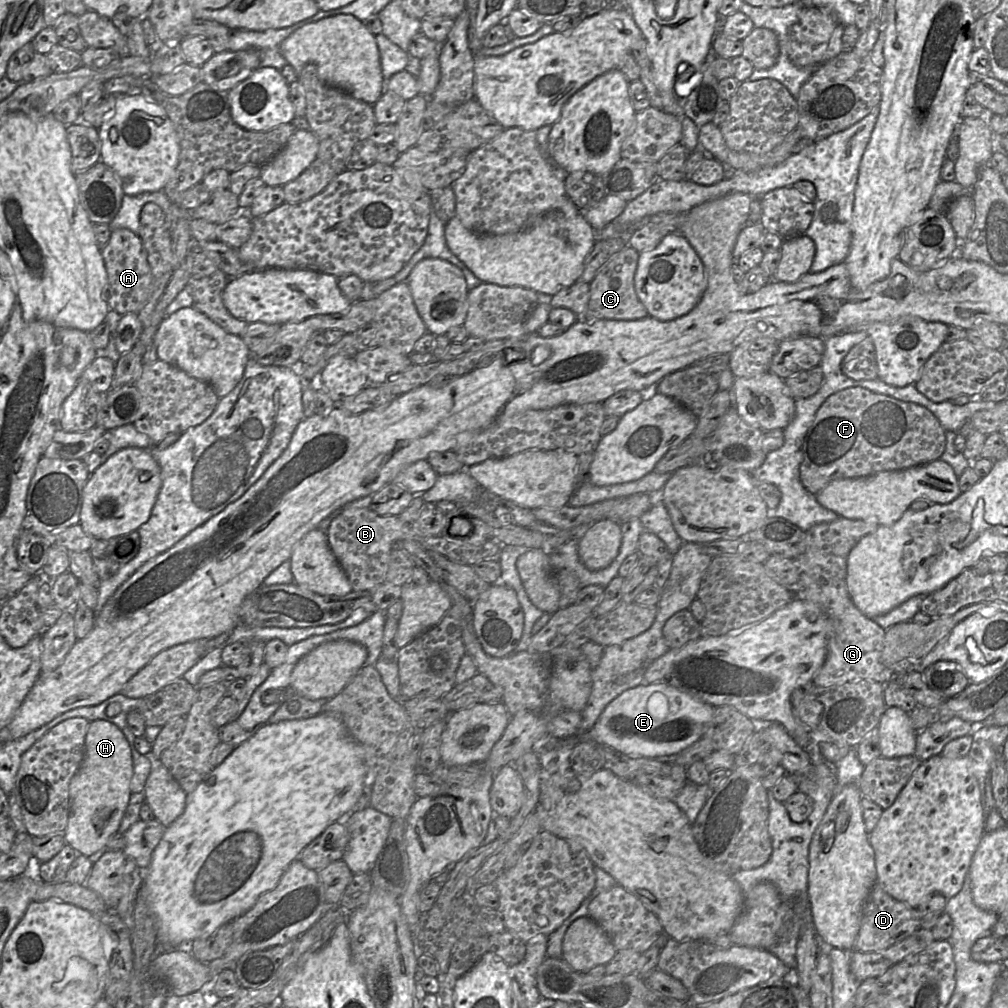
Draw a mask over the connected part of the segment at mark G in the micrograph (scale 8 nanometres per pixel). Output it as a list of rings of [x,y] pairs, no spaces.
[[[843,517],[816,524],[806,531],[805,551],[794,558],[799,570],[796,598],[816,604],[827,618],[827,655],[812,680],[816,686],[829,687],[859,680],[885,684],[888,679],[890,669],[881,663],[886,630],[858,610],[846,587],[850,551],[864,536],[874,533],[878,527],[875,522]]]

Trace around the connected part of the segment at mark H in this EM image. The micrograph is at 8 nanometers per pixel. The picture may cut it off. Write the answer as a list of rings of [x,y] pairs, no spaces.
[[[90,721],[85,737],[83,761],[69,783],[70,813],[63,832],[67,845],[93,861],[108,839],[117,832],[131,794],[132,755],[126,738],[111,722]]]

